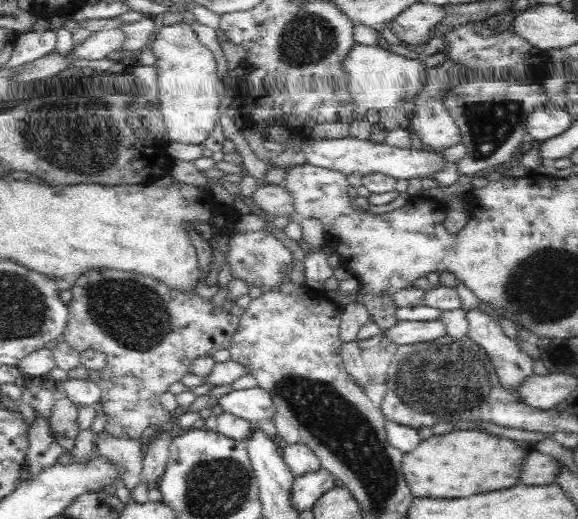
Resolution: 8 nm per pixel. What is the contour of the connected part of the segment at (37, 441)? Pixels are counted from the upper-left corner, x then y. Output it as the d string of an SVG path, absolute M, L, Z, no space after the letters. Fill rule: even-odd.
M36 412L35 420L29 424L29 447L25 464L28 466L30 478L32 475L58 463L58 458L65 451L59 443L55 442L50 434L49 422L42 413Z

